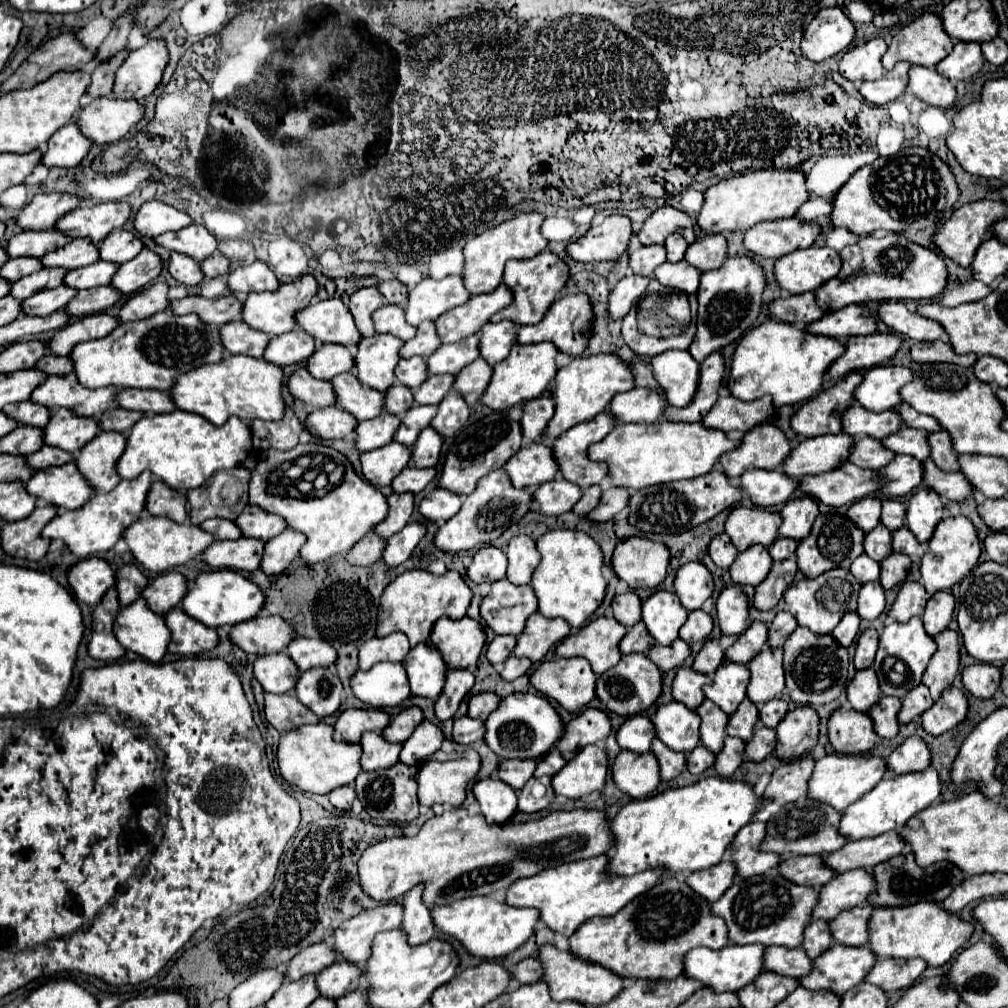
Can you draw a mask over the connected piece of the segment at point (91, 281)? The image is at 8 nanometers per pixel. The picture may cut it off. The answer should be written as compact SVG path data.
M92 263L88 267L82 269L74 269L68 271L64 275L64 285L72 287L72 289L92 289L92 287L100 287L100 285L110 285L110 275L114 275L114 271L118 269L116 263Z

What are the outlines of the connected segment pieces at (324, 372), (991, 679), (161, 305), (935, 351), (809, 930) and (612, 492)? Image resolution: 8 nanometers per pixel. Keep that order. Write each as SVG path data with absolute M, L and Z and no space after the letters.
M320 345L308 359L306 369L312 377L328 381L340 373L346 373L354 367L354 357L350 355L348 347L344 345Z
M974 663L962 671L964 687L978 699L994 697L996 689L1000 687L1000 679L1000 669L990 663Z
M154 283L136 295L132 295L118 311L118 321L140 321L146 319L158 311L168 309L168 285L166 283Z
M922 341L922 343L912 343L910 345L910 357L918 363L934 363L934 361L944 361L944 363L956 363L964 367L972 367L974 361L978 359L976 355L958 355L950 347L950 343L944 341Z
M818 919L812 921L810 925L806 925L804 929L804 941L802 941L802 949L806 951L806 955L810 959L816 959L818 955L822 955L822 951L826 951L826 947L830 945L830 935L826 931L826 921Z
M608 487L608 489L604 489L598 507L592 509L592 511L586 515L586 519L588 519L588 521L594 521L594 523L596 523L596 521L598 521L598 523L606 523L606 521L610 521L618 511L622 511L622 509L626 507L628 499L630 499L630 493L628 493L626 489Z

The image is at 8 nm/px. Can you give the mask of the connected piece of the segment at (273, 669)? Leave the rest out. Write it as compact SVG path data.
M274 653L258 657L254 661L254 677L268 693L288 693L294 691L300 671L290 655Z

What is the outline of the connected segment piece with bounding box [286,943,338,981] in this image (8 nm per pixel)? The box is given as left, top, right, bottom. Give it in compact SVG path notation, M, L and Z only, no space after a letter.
M326 943L310 945L308 949L304 949L298 955L294 955L294 959L290 959L290 963L286 965L286 979L298 981L308 973L316 975L324 967L334 963L336 957L338 955L334 955L334 951L330 951L330 947Z

